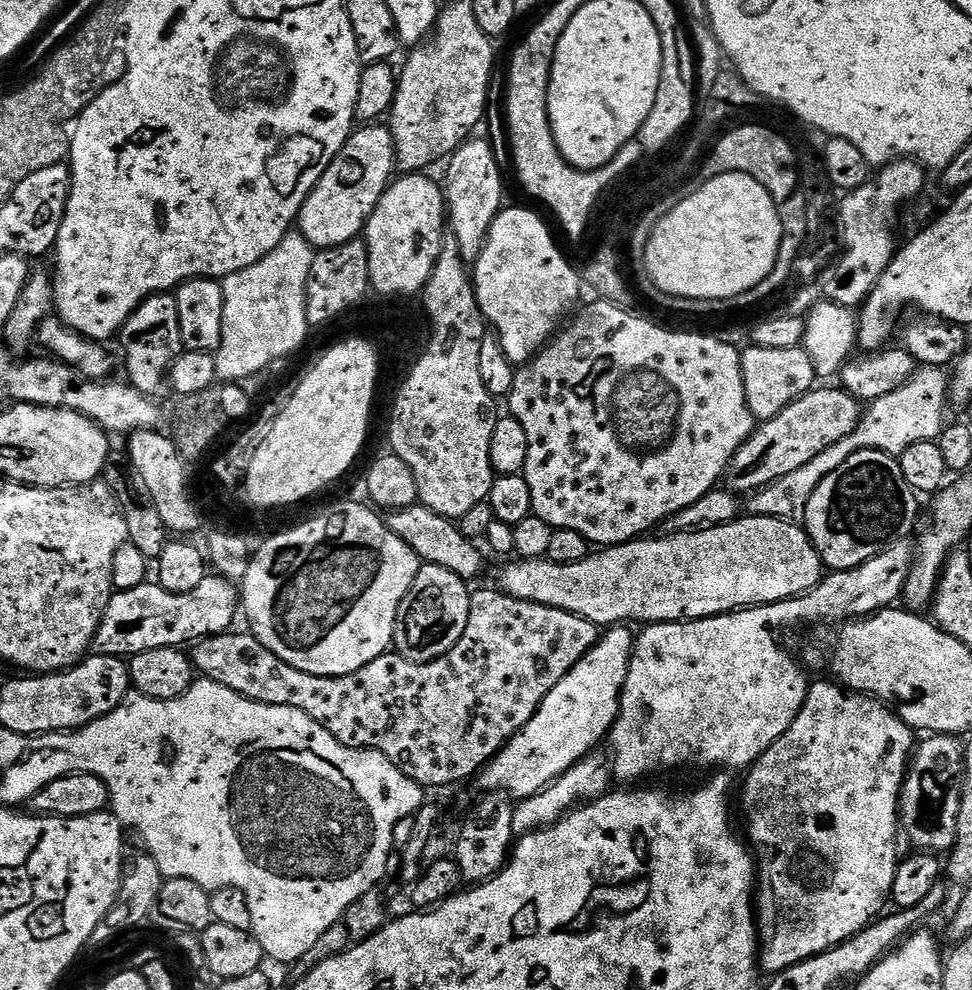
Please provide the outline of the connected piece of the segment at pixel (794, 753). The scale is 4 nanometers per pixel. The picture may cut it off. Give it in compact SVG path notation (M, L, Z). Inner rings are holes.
M820 680L817 684L815 681L809 687L806 702L798 718L794 718L790 730L786 730L786 734L782 734L782 738L778 738L778 742L774 742L770 750L763 752L755 764L747 769L745 775L748 776L744 780L744 808L748 811L746 840L754 857L754 911L758 933L758 964L768 974L784 972L790 966L806 962L806 958L814 958L843 944L851 936L859 934L885 911L884 903L886 905L889 903L894 886L894 874L898 863L896 839L899 841L902 836L900 791L914 751L914 739L912 740L914 732L888 705L873 700L863 692L850 692L839 683L828 680Z

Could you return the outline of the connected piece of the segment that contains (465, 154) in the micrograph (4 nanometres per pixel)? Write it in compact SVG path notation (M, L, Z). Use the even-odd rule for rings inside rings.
M469 138L452 153L448 164L448 184L446 183L446 220L450 234L458 238L465 261L475 261L495 216L502 209L504 200L504 180L500 177L500 164L492 153L492 148L484 140Z

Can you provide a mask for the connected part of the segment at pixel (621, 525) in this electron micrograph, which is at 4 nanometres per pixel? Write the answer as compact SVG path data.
M597 299L568 329L552 336L528 363L519 365L514 390L506 397L507 411L526 430L526 466L523 475L530 482L532 515L542 518L552 529L574 530L592 546L611 546L639 540L651 533L652 527L678 515L686 506L694 506L698 498L712 491L724 479L728 463L756 429L757 420L746 406L746 386L742 382L741 349L716 336L699 336L696 332L671 332L652 320L643 320L627 308L619 308L608 300Z

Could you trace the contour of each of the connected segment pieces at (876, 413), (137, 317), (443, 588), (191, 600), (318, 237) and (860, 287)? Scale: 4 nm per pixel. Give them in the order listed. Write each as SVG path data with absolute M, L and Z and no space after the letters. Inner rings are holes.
M921 367L904 387L894 390L894 394L886 394L886 398L871 401L861 415L860 427L854 430L854 434L842 438L842 442L834 442L830 450L822 450L818 458L810 458L806 466L786 474L786 478L778 478L759 492L751 493L746 500L747 515L778 518L791 524L803 525L810 494L814 494L818 482L822 482L826 474L834 474L834 470L838 470L838 466L842 466L850 454L858 454L862 450L878 450L899 457L900 453L918 442L939 441L940 433L946 427L944 415L950 412L949 383L950 376L945 369Z
M158 292L155 296L146 298L138 306L138 310L130 314L118 336L119 339L124 339L122 368L128 371L127 383L149 398L169 395L168 371L181 352L185 351L182 326L178 326L178 302L175 295Z
M421 563L406 598L402 598L398 606L396 629L392 635L395 651L410 662L434 662L462 638L466 618L470 618L470 588L466 581L442 566Z
M208 574L194 590L189 592L171 592L162 587L159 582L145 582L134 586L134 590L113 591L110 602L102 614L100 629L92 640L92 648L97 656L118 656L131 658L146 650L159 648L180 648L195 645L197 640L208 636L220 636L229 631L238 616L238 588L233 581L225 580L219 574Z
M357 127L306 198L298 217L300 235L316 250L342 246L342 242L357 239L365 231L382 194L392 183L395 168L394 142L387 127Z
M911 158L893 160L877 172L880 172L877 176L875 173L867 183L856 191L849 191L839 201L838 224L842 229L842 251L834 266L829 267L818 280L818 285L831 303L853 310L859 309L876 289L878 278L882 278L886 266L890 266L892 257L896 255L896 219L900 216L900 207L919 198L926 175L925 169Z

